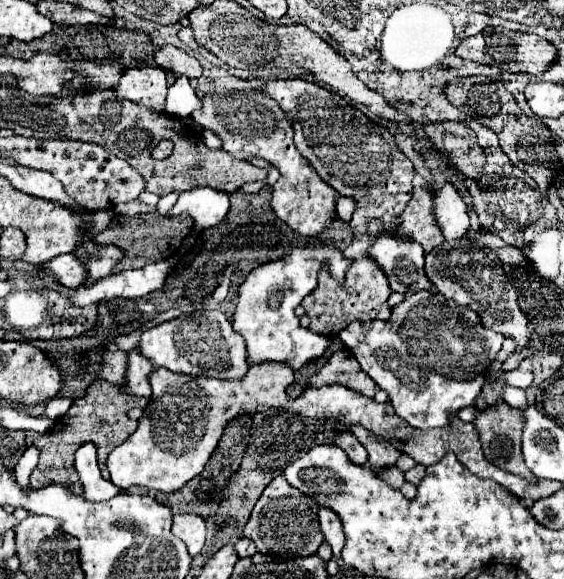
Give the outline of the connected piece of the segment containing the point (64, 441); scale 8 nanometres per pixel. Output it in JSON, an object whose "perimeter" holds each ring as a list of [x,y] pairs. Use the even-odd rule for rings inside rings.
{"perimeter":[[[96,380],[94,384],[90,384],[86,388],[84,396],[76,398],[72,402],[70,410],[62,418],[56,420],[54,428],[48,430],[46,434],[42,434],[34,442],[40,448],[40,460],[38,460],[38,466],[34,468],[34,472],[30,474],[30,488],[42,488],[48,482],[60,482],[70,492],[82,494],[82,484],[78,482],[78,474],[74,470],[74,452],[80,448],[80,444],[86,444],[86,442],[94,442],[98,446],[100,470],[102,470],[102,476],[108,478],[108,470],[106,470],[108,454],[116,446],[120,446],[124,440],[128,440],[138,426],[138,422],[128,418],[128,410],[134,406],[146,406],[146,404],[148,404],[146,398],[126,394],[106,380]]]}

